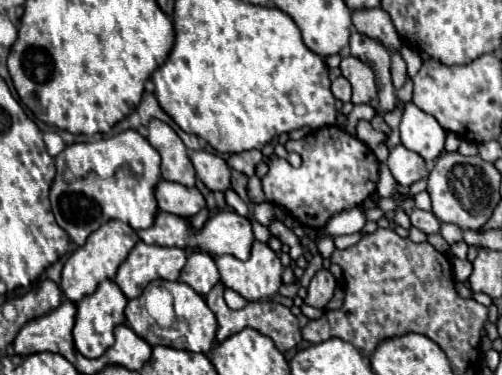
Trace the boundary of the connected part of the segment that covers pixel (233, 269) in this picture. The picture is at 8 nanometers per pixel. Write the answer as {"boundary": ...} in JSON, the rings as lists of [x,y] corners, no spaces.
{"boundary":[[[254,241],[252,243],[252,251],[250,251],[250,257],[246,261],[240,261],[236,259],[234,255],[220,255],[216,259],[216,265],[218,265],[218,271],[220,271],[220,279],[226,287],[238,291],[242,297],[246,297],[248,301],[262,301],[262,299],[270,299],[278,287],[282,285],[282,261],[280,257],[276,255],[276,251],[270,249],[268,243],[260,243],[260,241]]]}

